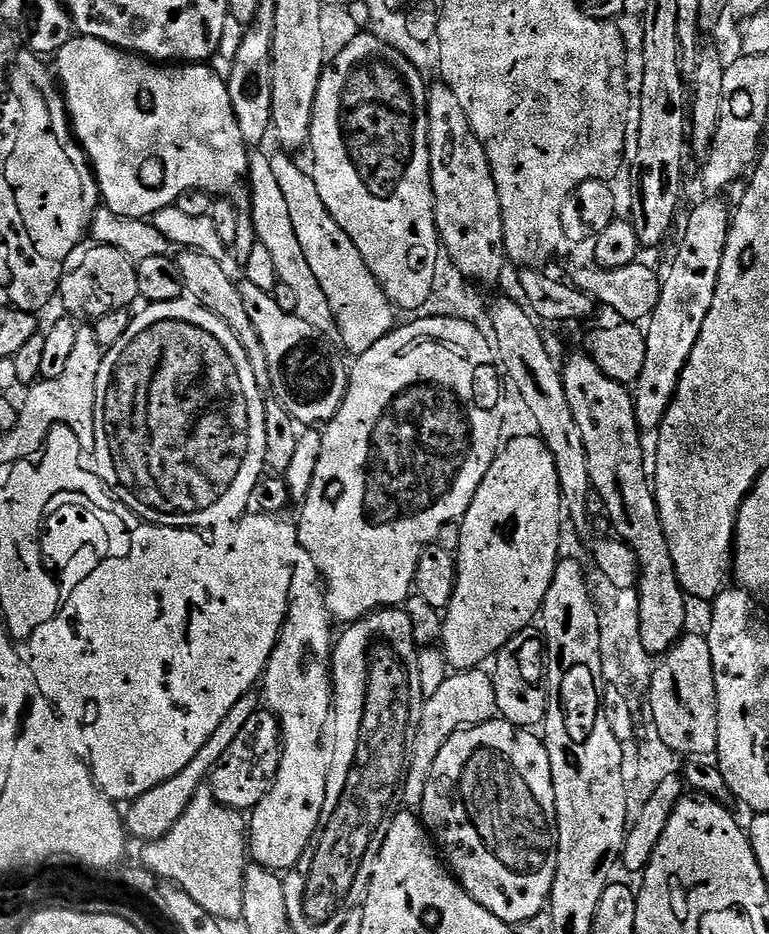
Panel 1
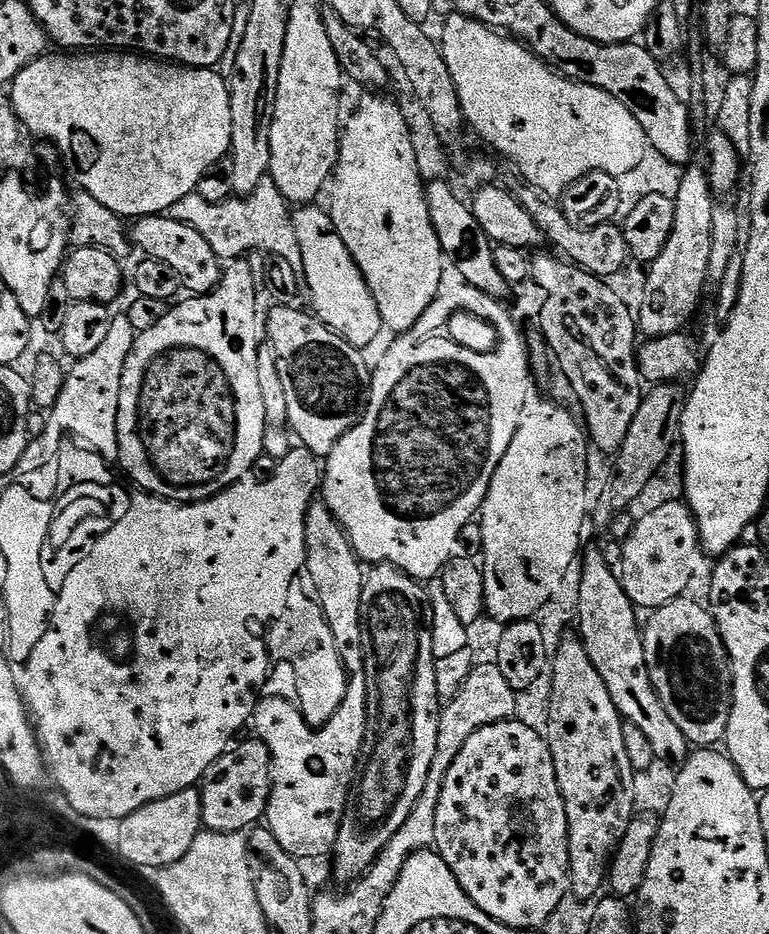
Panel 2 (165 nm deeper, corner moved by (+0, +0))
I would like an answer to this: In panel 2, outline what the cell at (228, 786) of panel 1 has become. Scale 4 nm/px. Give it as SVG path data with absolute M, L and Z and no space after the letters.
M244 738L240 740L240 744L233 743L228 751L207 768L198 785L202 802L202 824L205 829L240 834L265 819L272 778L269 759L270 756L261 744L251 744Z

